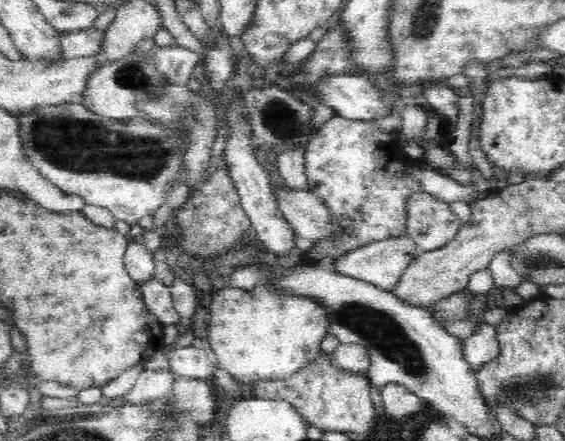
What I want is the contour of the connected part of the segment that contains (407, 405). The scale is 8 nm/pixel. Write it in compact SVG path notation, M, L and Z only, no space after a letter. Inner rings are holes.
M394 382L385 383L380 388L384 404L384 414L393 422L406 422L411 414L421 410L421 399L406 386Z

